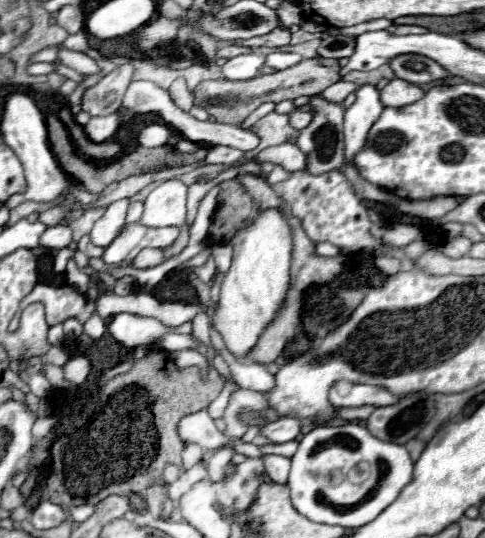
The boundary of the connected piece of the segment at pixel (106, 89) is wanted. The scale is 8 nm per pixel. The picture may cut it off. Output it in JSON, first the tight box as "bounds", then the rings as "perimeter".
{"bounds":[83,65,133,117],"perimeter":[[[121,65],[107,73],[99,83],[89,87],[83,95],[83,111],[91,117],[111,115],[121,107],[123,93],[133,77],[131,65]]]}

